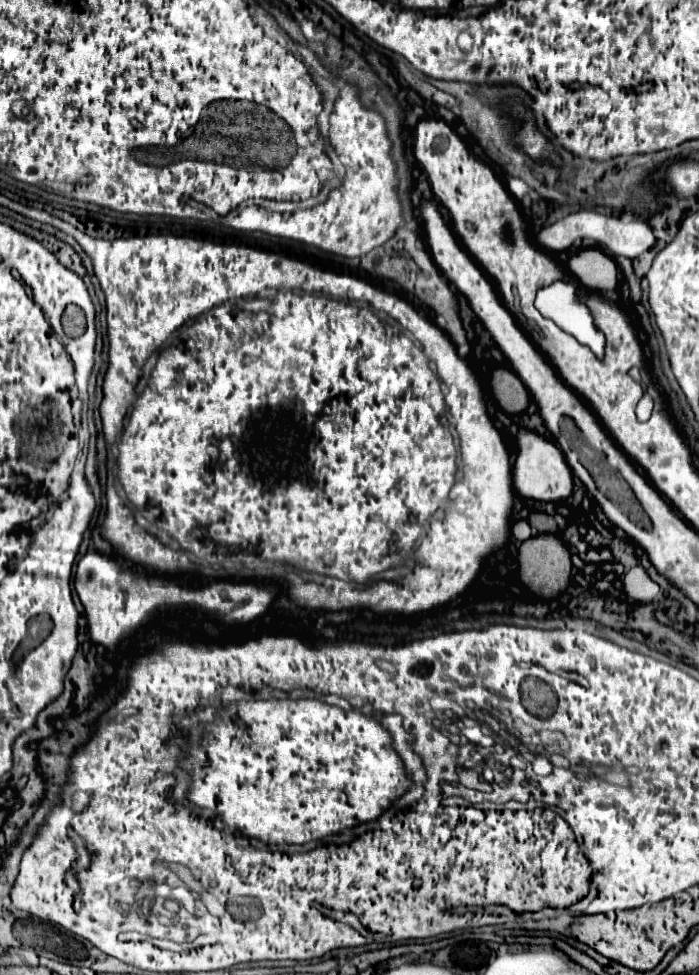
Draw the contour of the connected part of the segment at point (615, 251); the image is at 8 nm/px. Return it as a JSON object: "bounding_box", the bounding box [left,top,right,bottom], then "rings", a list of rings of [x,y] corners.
{"bounding_box":[536,210,654,258],"rings":[[[594,210],[574,212],[566,218],[562,218],[562,220],[558,220],[556,224],[552,224],[548,228],[542,228],[536,238],[544,248],[556,250],[556,252],[566,250],[568,246],[572,246],[572,242],[576,238],[590,238],[590,240],[598,242],[600,246],[604,246],[612,256],[626,256],[626,258],[636,258],[654,244],[654,236],[652,236],[652,230],[650,230],[648,222],[638,220],[638,218],[630,218],[630,216],[624,216],[624,218],[604,216],[604,214],[594,212]]]}

